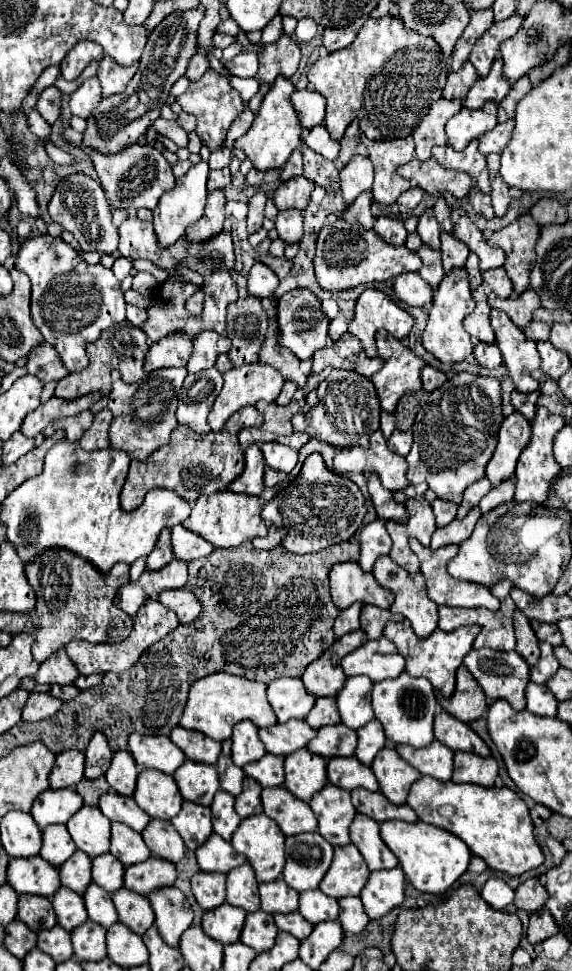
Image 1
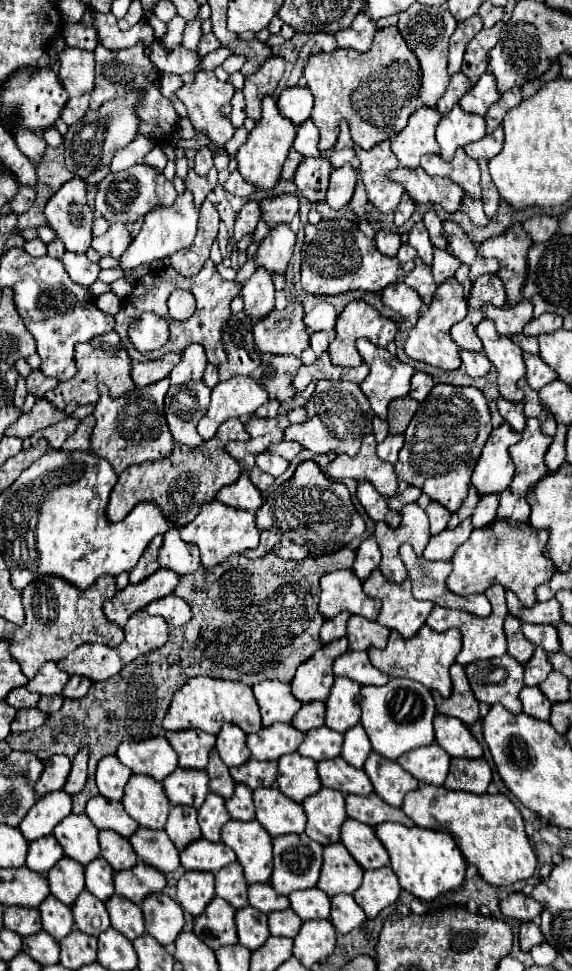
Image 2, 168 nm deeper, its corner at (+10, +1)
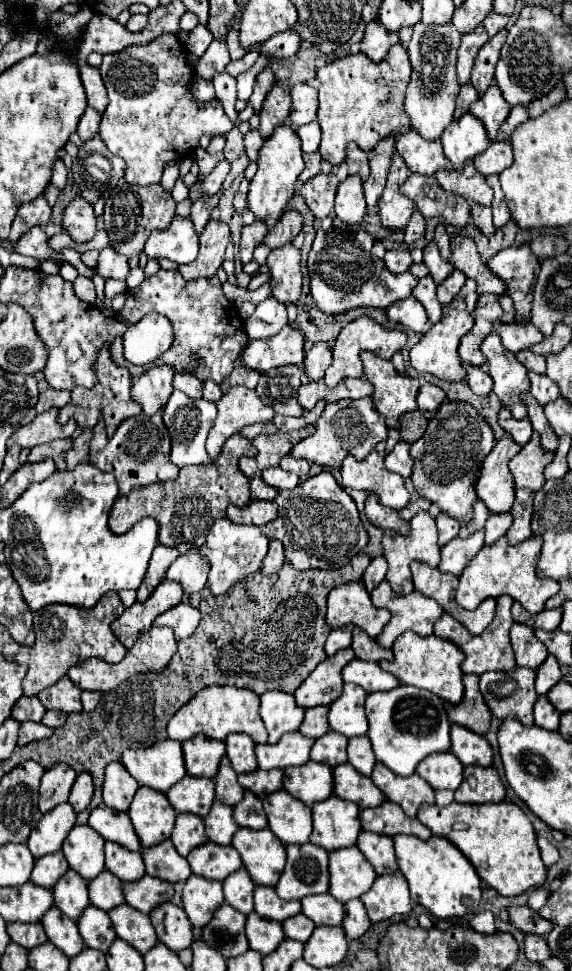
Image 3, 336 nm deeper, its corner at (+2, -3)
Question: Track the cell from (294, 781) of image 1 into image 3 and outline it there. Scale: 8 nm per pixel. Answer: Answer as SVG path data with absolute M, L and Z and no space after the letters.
M309 760L301 766L289 766L285 770L283 788L307 806L321 802L333 794L331 766Z

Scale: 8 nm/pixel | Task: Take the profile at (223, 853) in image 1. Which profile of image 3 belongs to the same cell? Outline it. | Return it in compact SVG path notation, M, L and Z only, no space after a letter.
M205 842L199 848L191 850L187 862L193 874L219 882L223 882L231 872L243 866L241 856L233 846L217 846L213 842Z

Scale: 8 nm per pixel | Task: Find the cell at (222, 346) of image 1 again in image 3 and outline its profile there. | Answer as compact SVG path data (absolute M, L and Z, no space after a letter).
M179 372L179 374L175 374L173 386L177 390L189 394L191 398L201 398L201 394L203 394L203 382L193 372Z

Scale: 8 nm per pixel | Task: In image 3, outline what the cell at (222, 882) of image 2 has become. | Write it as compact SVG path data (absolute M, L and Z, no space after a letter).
M239 868L239 872L233 872L223 882L225 902L243 914L249 914L253 910L253 890L255 884L245 868Z

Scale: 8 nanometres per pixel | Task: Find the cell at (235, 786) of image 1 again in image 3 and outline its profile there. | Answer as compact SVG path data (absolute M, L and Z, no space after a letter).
M223 756L221 766L219 766L219 774L215 776L215 798L223 804L229 804L229 806L239 804L239 800L243 798L243 788L237 782L237 774L231 768L231 762L227 760L227 756Z

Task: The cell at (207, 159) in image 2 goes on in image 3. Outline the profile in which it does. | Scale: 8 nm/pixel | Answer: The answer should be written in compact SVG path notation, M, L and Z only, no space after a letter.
M221 160L221 162L213 168L213 172L211 172L203 182L197 182L197 184L189 190L189 198L191 198L191 200L197 200L197 198L203 196L203 194L217 194L217 192L221 190L221 184L223 184L227 172L229 172L229 162L227 162L227 160Z

